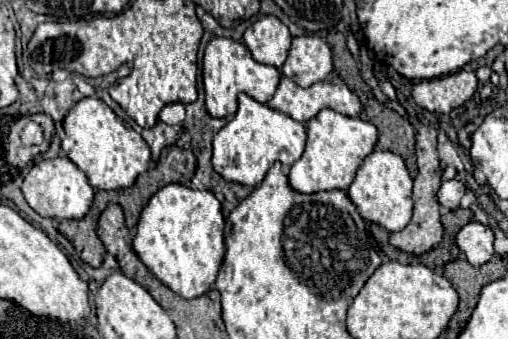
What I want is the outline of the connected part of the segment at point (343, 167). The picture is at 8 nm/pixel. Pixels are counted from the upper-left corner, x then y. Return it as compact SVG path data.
M321 110L307 124L307 148L303 156L291 166L289 184L293 190L313 194L321 190L347 190L355 178L355 172L365 156L369 156L377 144L377 128L361 118L343 116L335 110Z

